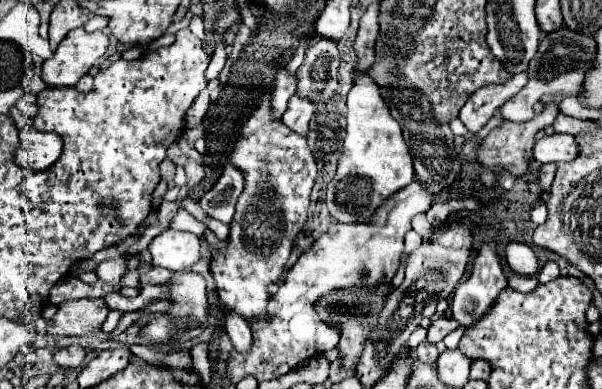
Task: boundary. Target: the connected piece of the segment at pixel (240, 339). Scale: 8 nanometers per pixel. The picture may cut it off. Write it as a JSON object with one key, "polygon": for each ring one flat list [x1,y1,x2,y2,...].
{"polygon":[[224,310,224,330,228,332,232,344,236,346,236,350,244,352,246,346,250,346,250,324,244,322,244,318,240,318,240,314,232,314,232,310]]}

